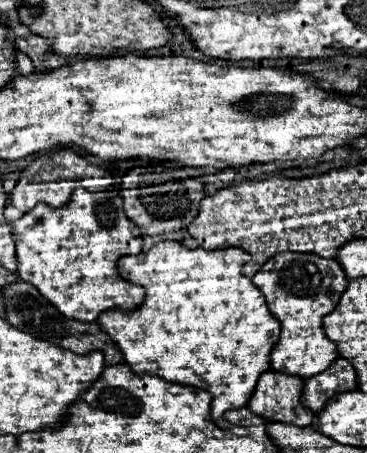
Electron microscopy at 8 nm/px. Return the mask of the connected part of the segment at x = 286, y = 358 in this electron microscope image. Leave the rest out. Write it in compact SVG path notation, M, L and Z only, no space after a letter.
M278 252L254 274L252 282L266 298L268 310L278 318L282 332L280 340L270 352L270 366L276 372L310 378L324 372L336 358L336 344L326 338L322 330L322 316L332 312L348 284L344 270L336 260L322 258L310 252Z

